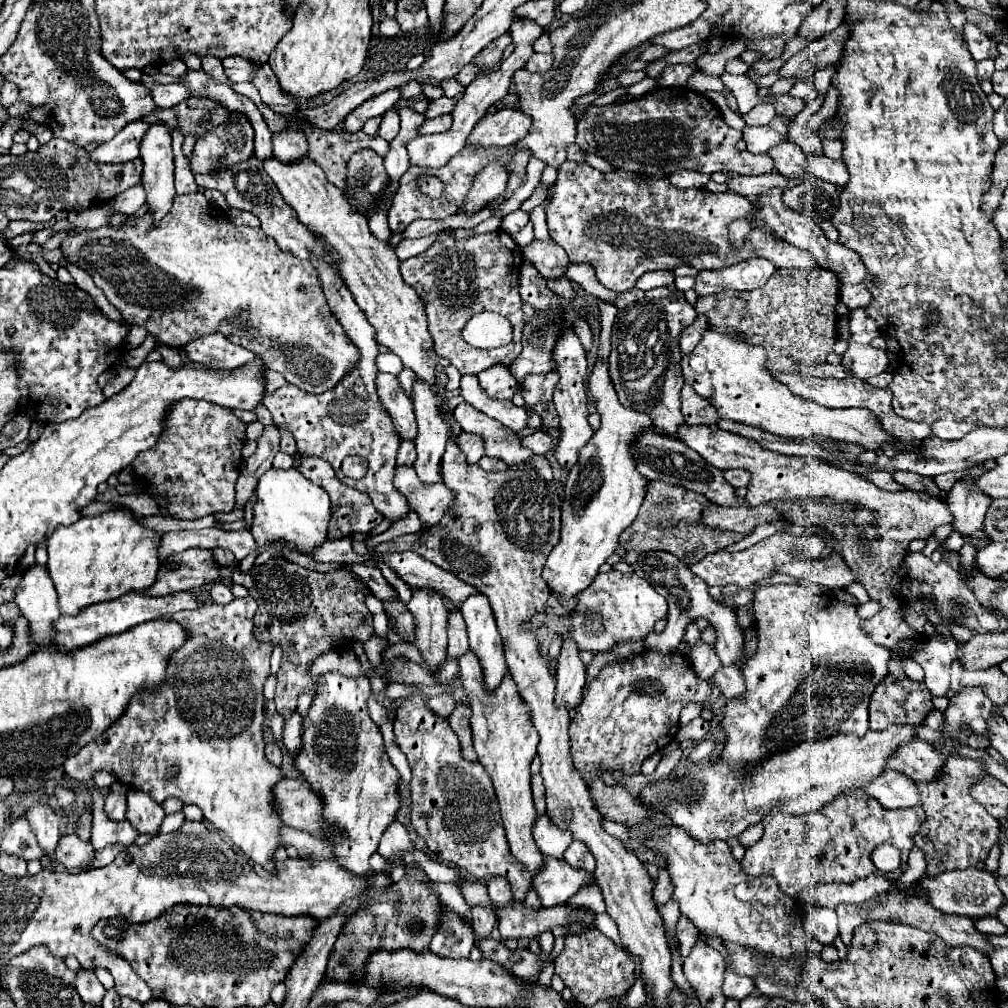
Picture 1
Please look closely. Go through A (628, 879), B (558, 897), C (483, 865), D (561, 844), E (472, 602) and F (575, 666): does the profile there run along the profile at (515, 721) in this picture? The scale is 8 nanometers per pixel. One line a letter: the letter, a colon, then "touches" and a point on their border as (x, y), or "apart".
A: touches (528, 708)
B: touches (541, 868)
C: touches (501, 819)
D: touches (534, 838)
E: touches (483, 674)
F: apart

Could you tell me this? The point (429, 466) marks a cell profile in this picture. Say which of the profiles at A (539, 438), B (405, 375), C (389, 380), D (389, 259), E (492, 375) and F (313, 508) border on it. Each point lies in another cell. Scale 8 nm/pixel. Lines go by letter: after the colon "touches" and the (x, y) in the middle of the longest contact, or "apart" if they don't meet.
A: apart
B: touches (412, 387)
C: touches (415, 419)
D: touches (425, 381)
E: apart
F: apart

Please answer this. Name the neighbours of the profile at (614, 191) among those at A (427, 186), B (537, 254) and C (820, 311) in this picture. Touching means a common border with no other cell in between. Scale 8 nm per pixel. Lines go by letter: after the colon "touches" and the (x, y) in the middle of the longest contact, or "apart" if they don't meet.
A: apart
B: touches (564, 250)
C: touches (798, 269)

